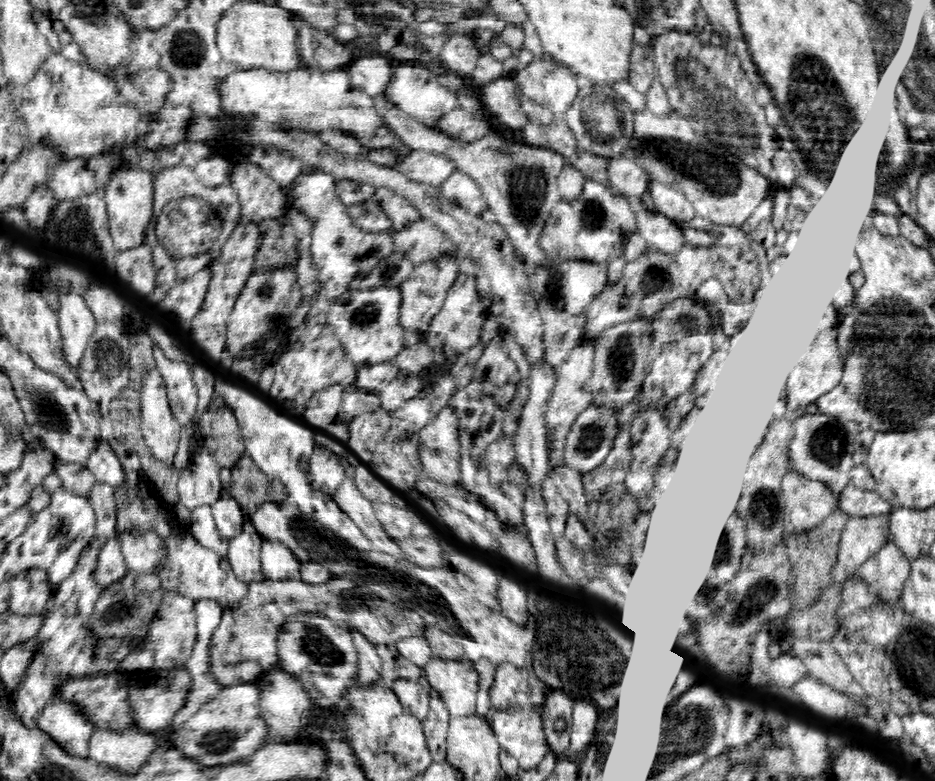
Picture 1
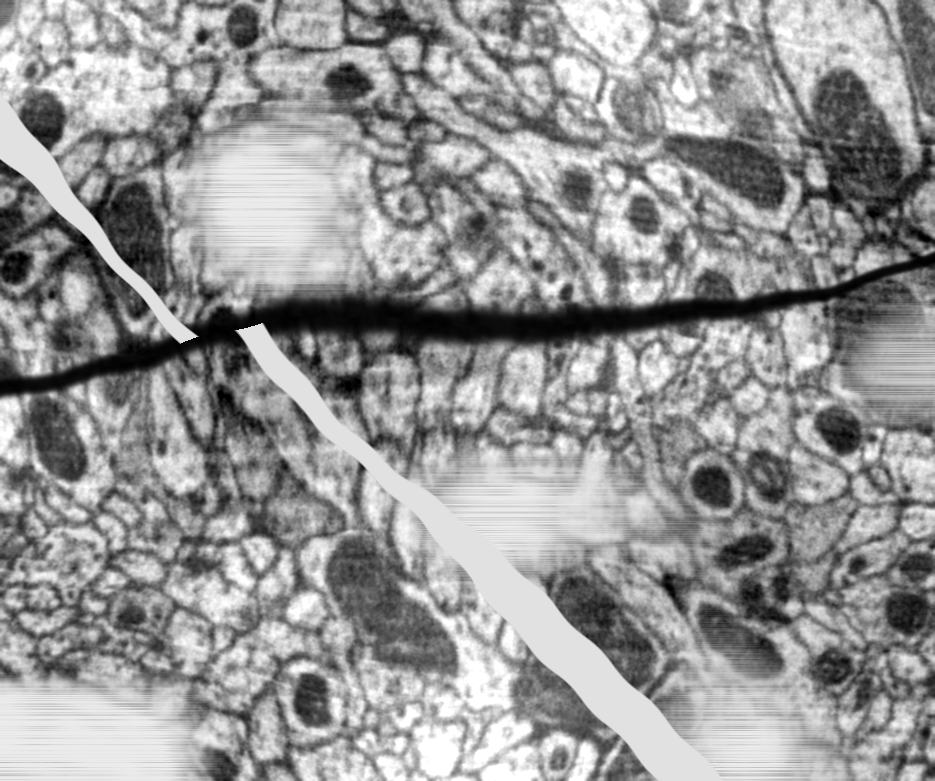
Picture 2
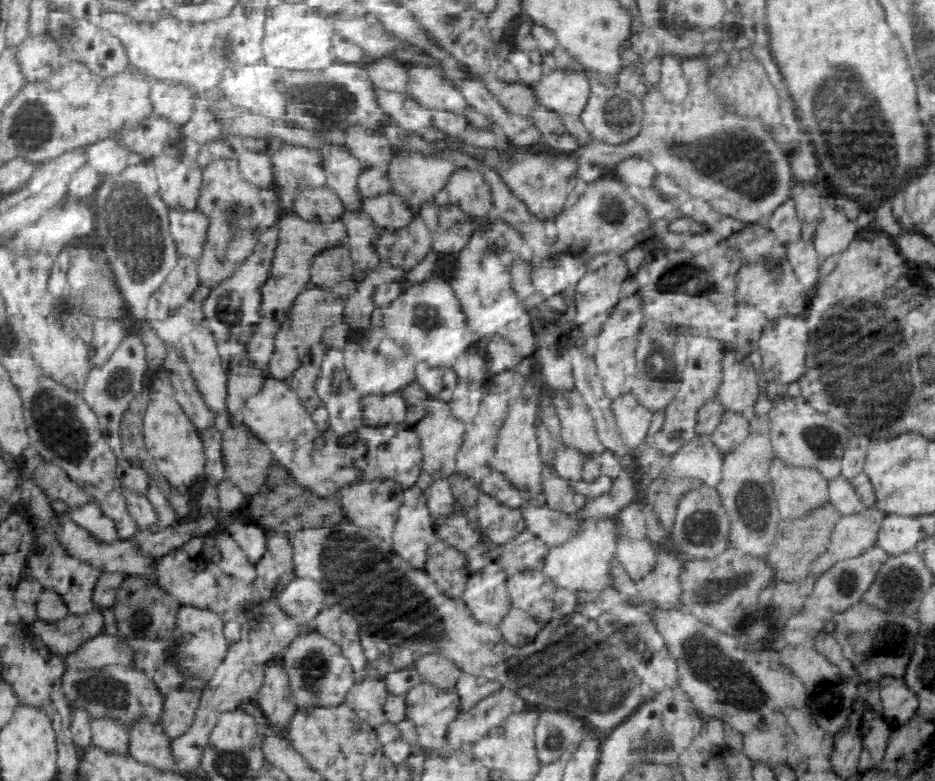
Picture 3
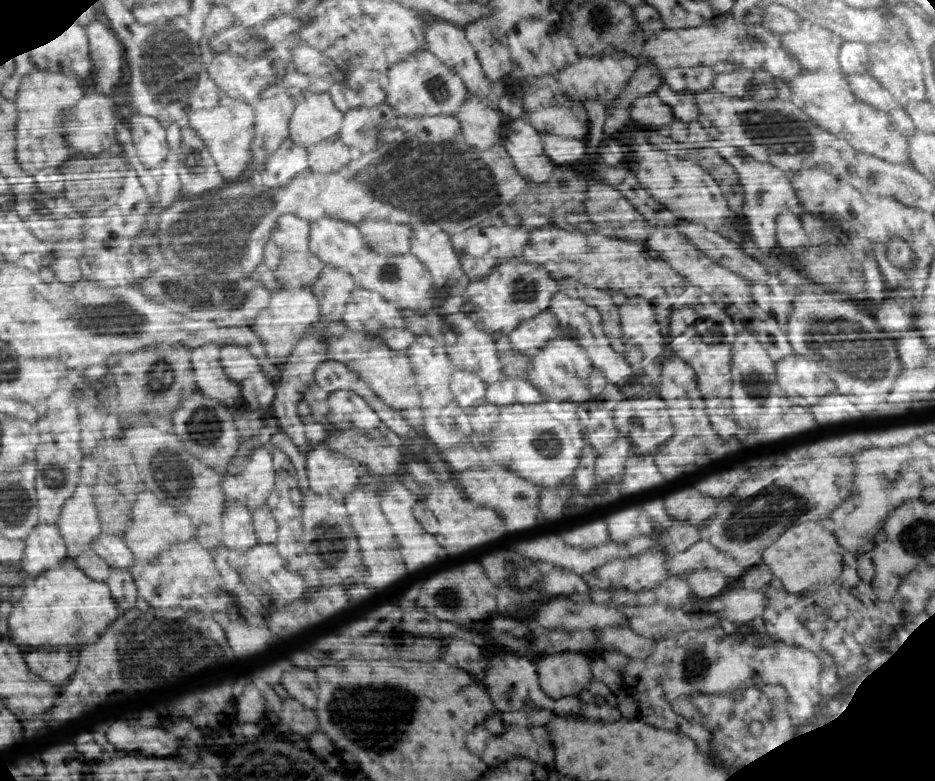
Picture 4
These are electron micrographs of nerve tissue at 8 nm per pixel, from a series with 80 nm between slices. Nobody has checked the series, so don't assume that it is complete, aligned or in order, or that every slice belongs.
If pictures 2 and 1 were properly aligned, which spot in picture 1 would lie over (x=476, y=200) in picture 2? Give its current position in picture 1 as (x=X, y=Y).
(x=430, y=205)

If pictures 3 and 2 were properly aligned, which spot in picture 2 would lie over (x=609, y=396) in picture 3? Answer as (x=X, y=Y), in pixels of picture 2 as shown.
(x=635, y=340)

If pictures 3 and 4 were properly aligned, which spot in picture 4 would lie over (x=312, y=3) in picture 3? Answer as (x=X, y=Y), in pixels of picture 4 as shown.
(x=817, y=597)

